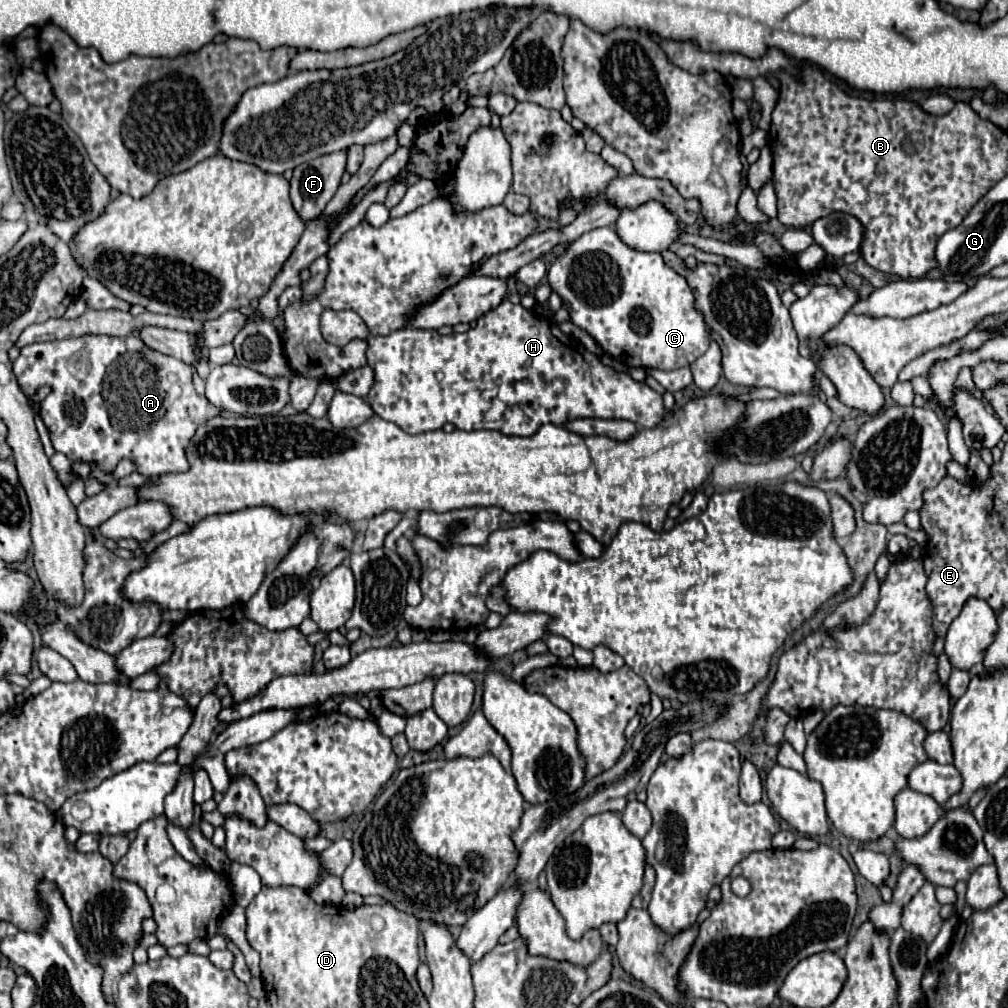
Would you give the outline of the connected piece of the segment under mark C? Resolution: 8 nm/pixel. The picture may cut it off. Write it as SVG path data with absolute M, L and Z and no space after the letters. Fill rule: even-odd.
M595 228L571 242L551 264L547 280L569 310L571 322L585 330L607 354L627 366L673 370L693 364L709 348L709 328L695 308L687 280L669 268L659 252L629 248L611 228Z

